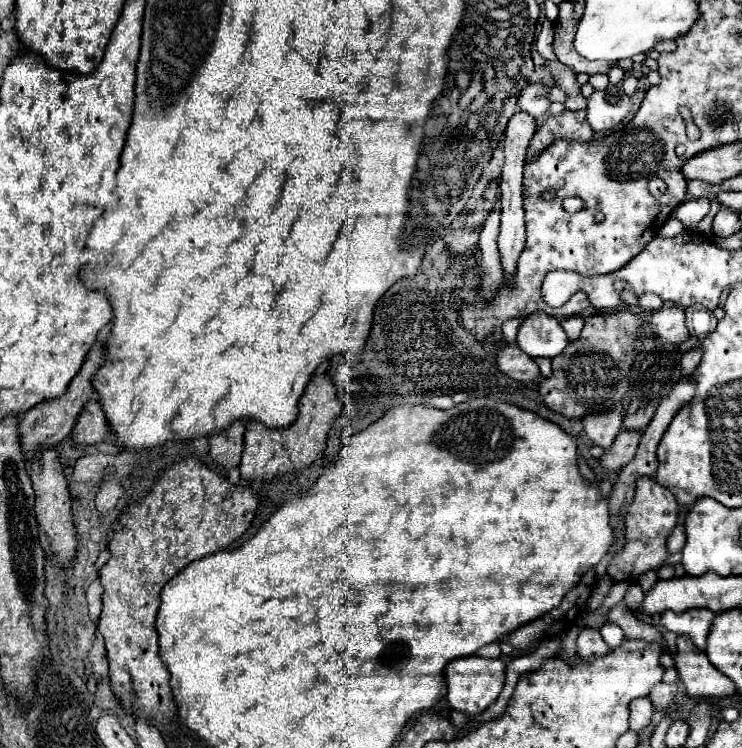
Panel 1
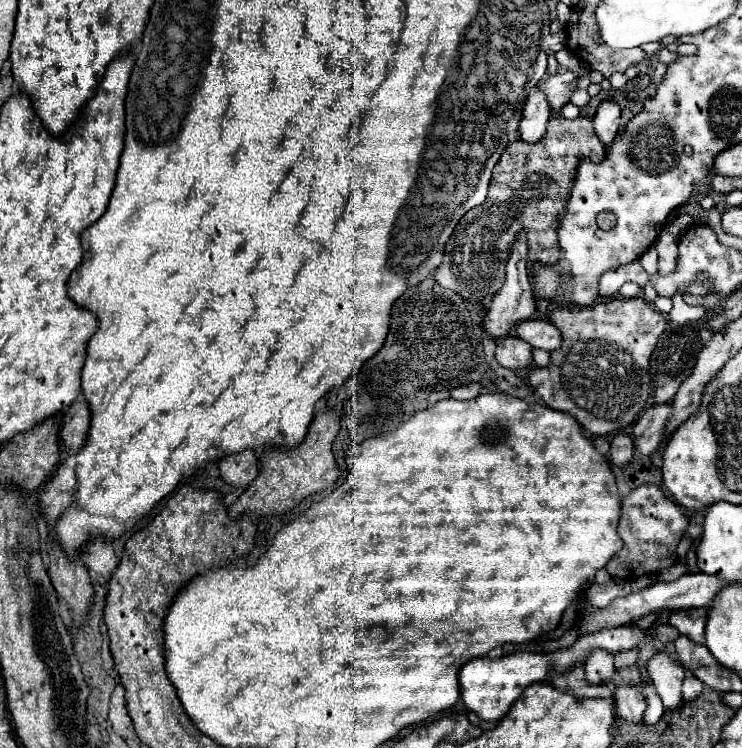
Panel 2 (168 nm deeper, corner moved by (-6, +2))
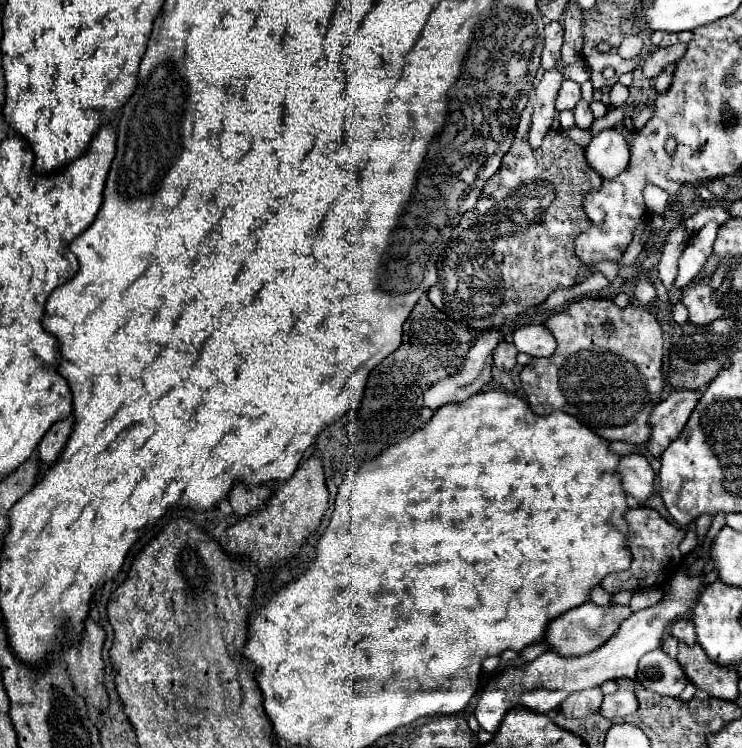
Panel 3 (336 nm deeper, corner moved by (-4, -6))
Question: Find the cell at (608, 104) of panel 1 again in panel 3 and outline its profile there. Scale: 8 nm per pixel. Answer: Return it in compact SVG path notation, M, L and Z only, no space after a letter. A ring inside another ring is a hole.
M611 127L597 133L587 147L587 161L603 179L619 175L629 163L629 147L621 131Z

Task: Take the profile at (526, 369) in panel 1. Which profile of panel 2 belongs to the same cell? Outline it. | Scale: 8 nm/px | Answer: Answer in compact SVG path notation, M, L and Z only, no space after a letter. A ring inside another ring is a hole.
M511 335L505 337L505 339L499 339L497 349L495 349L495 359L501 367L513 369L513 371L527 369L533 363L529 343L525 343L519 337L511 337Z

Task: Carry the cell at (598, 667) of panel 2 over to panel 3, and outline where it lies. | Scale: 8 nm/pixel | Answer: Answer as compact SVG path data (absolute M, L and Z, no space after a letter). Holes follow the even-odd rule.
M591 687L591 689L583 689L577 693L571 693L563 703L561 703L561 711L567 717L587 717L589 713L597 711L601 707L603 701L603 691L601 687Z

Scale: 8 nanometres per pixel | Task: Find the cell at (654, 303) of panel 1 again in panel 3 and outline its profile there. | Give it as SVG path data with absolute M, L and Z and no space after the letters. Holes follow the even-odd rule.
M639 279L635 287L635 297L641 301L641 305L651 305L657 299L657 291L653 289L653 285L649 285L647 279Z

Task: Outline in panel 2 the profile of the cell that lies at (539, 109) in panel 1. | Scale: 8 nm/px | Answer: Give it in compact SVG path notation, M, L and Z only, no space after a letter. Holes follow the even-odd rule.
M571 71L557 73L553 77L547 77L539 87L545 91L551 109L561 111L561 107L569 103L571 93L577 89L577 75L573 75Z

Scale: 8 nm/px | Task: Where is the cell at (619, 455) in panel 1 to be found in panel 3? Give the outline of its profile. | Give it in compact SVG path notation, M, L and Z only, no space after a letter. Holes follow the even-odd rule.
M673 391L667 399L657 403L653 413L649 415L651 437L647 441L647 449L653 457L659 459L663 451L669 447L669 443L673 443L679 437L697 401L697 391Z

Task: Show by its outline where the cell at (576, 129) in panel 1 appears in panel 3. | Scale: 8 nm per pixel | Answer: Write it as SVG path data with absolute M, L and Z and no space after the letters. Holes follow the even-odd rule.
M551 129L539 149L531 149L527 141L513 141L499 171L485 183L475 209L467 211L453 229L437 261L439 281L429 289L431 303L441 307L459 325L483 331L491 327L499 329L505 321L541 305L553 291L573 287L577 267L581 265L573 253L573 239L589 227L583 199L589 191L599 189L601 181L585 159L585 147L571 141L563 129Z

